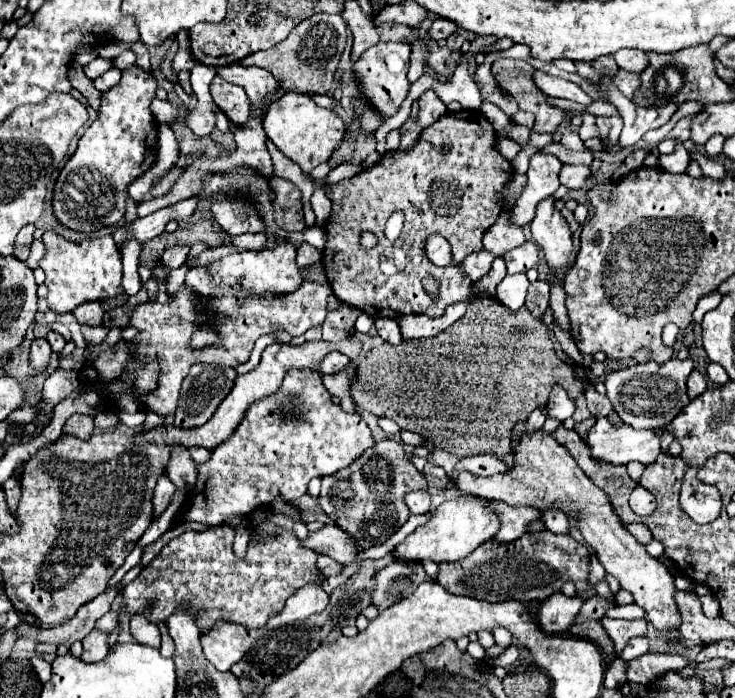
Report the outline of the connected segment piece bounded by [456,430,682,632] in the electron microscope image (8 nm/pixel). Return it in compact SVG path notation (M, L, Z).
M544 430L526 432L520 436L520 444L514 452L514 468L504 476L490 478L472 478L470 474L460 474L456 482L456 490L460 496L478 496L486 500L502 500L506 504L524 504L534 508L558 508L566 512L568 518L576 520L576 528L580 530L584 542L594 550L600 564L620 580L620 586L634 596L634 602L644 608L648 622L660 632L678 630L680 612L674 600L674 578L666 570L666 566L648 556L642 544L634 540L634 536L622 526L618 516L614 514L608 496L590 482L590 478L578 468L570 452L560 446L552 434Z

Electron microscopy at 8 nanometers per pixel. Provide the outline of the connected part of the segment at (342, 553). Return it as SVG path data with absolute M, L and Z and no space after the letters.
M324 526L322 530L318 530L318 532L310 532L308 536L306 536L306 540L304 542L300 542L300 544L304 544L304 548L310 548L310 550L314 550L316 554L324 554L324 556L330 556L330 558L334 558L336 562L340 562L340 564L348 564L348 562L352 562L354 558L356 558L356 544L354 544L354 538L350 536L350 534L346 534L344 530L340 530L338 526Z

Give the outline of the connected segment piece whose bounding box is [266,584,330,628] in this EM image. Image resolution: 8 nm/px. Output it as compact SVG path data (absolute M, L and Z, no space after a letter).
M308 584L306 588L294 592L288 600L286 606L282 608L282 612L278 612L278 616L270 616L266 628L278 628L282 624L288 622L300 622L306 620L308 616L322 612L328 606L328 594L322 590L322 586L318 584Z

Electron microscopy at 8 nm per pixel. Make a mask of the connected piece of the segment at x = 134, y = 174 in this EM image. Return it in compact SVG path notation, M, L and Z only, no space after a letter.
M130 66L122 70L122 80L102 96L102 106L98 112L98 118L92 122L90 128L86 128L84 136L78 142L76 152L72 158L64 164L60 170L54 194L52 194L52 208L56 220L76 232L94 232L104 226L118 224L124 218L126 212L126 198L128 198L128 186L142 176L154 162L156 162L156 128L158 122L150 110L152 100L156 98L158 82L152 72L142 70L140 66Z

